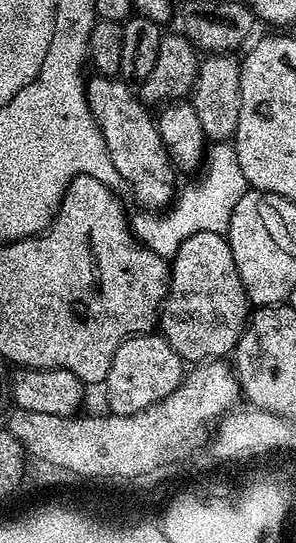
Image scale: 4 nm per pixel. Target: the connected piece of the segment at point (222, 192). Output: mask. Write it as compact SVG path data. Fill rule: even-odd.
M229 143L210 144L203 158L200 173L201 178L198 181L191 182L182 193L180 190L176 194L175 200L168 206L164 215L158 215L153 211L137 211L141 213L135 214L134 217L132 214L131 229L133 225L134 235L145 244L142 246L148 252L158 258L172 258L183 239L199 231L211 231L222 235L229 232L231 211L235 211L235 203L239 203L239 199L243 199L247 191L243 167L239 167L236 148Z

